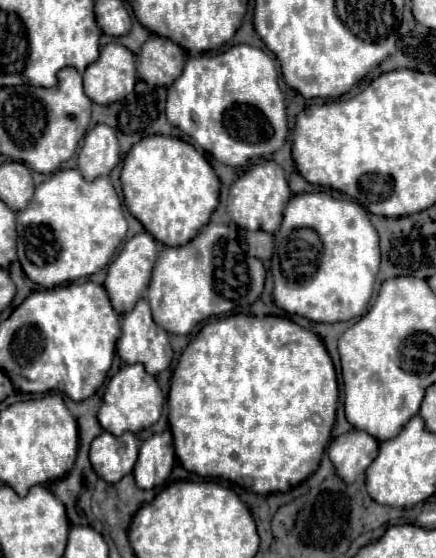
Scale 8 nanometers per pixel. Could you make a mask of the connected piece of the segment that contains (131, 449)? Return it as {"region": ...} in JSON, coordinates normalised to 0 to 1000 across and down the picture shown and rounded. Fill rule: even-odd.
{"region":[[[232,776],[209,794],[204,812],[218,848],[245,866],[268,866],[278,855],[305,844],[314,826],[314,787],[305,776],[259,783],[255,776]]]}

